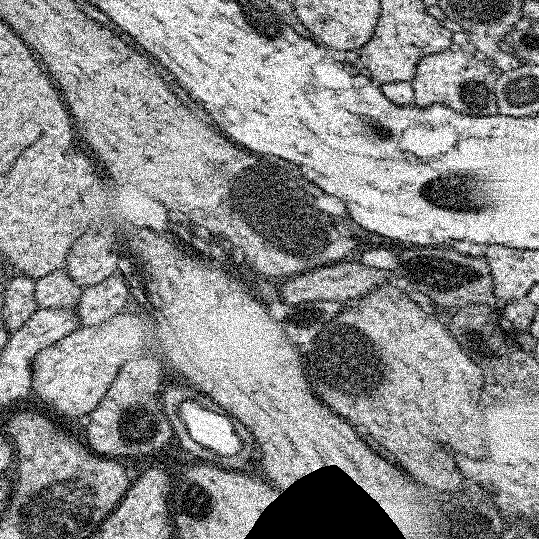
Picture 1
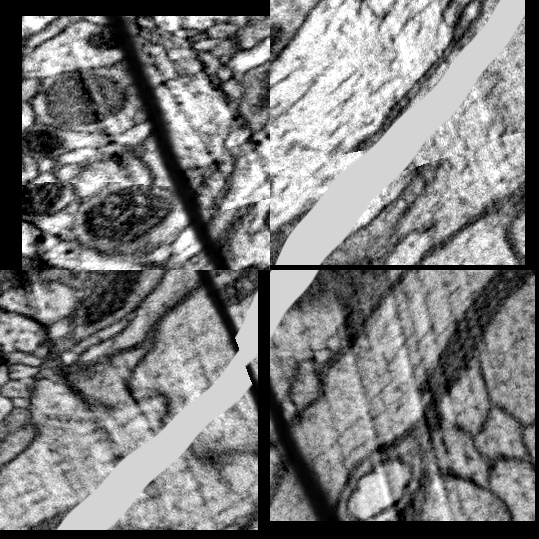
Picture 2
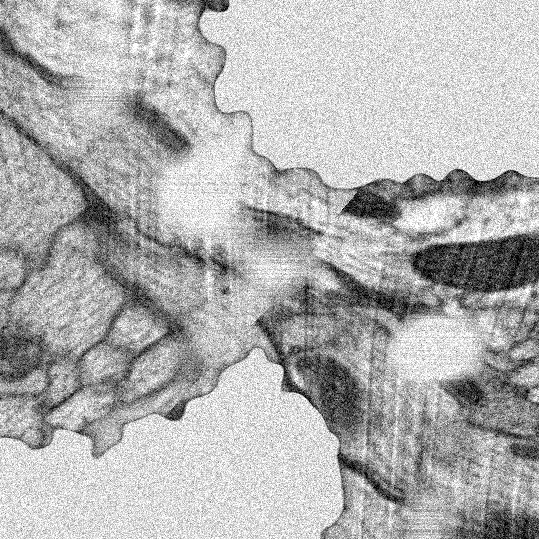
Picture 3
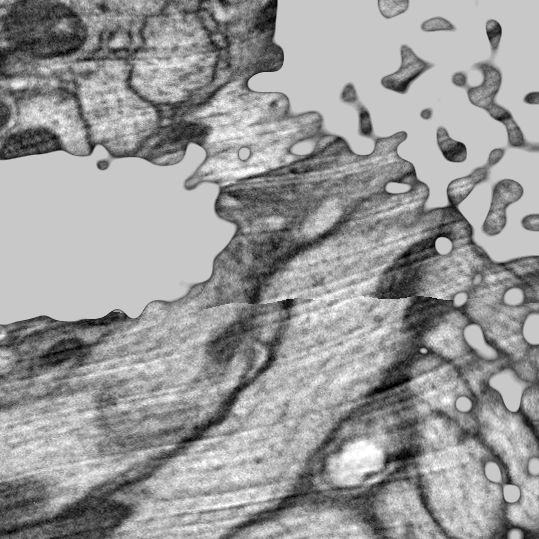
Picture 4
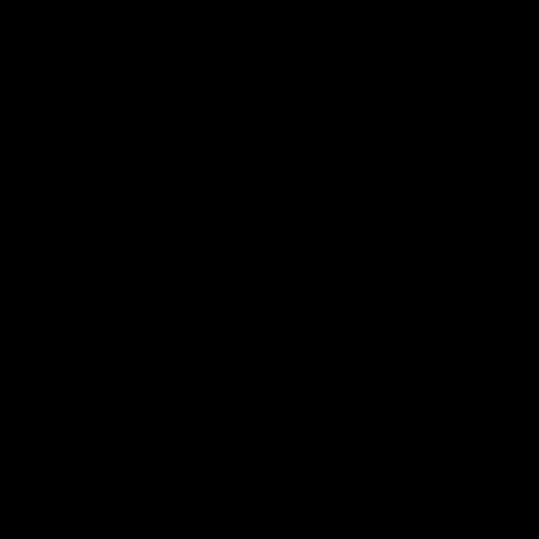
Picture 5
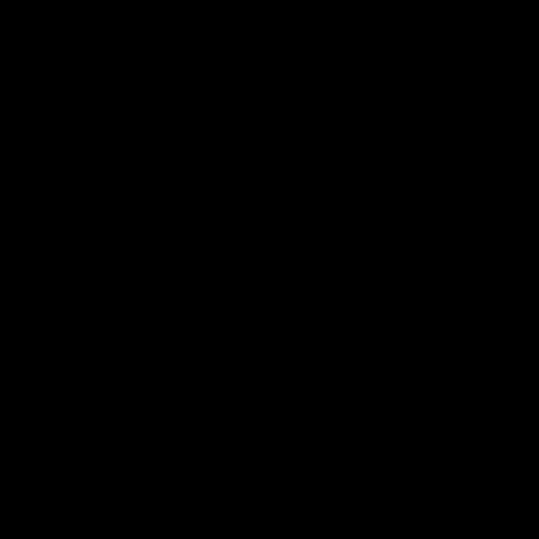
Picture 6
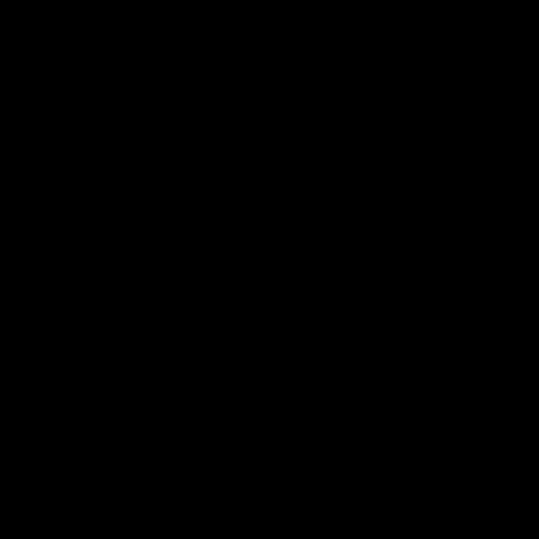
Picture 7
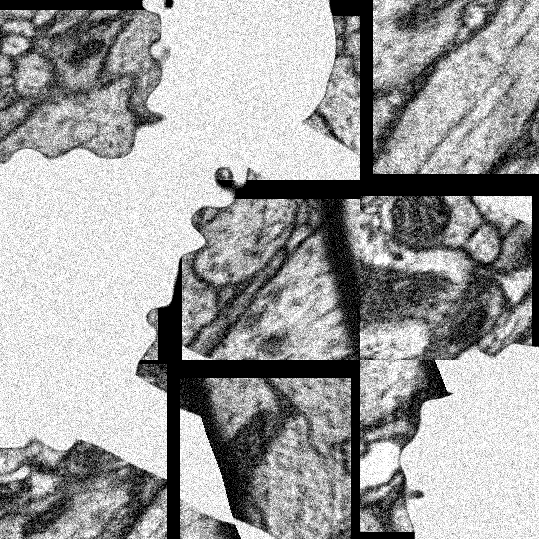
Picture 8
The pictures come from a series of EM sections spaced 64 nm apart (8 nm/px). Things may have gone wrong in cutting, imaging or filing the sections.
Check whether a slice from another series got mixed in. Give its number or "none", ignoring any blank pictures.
none

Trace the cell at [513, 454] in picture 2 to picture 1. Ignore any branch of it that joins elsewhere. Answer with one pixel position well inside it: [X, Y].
[55, 290]

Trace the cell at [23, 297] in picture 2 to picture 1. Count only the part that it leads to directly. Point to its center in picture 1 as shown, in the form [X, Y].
[514, 271]

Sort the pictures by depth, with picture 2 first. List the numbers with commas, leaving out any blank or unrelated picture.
2, 8, 4, 3, 1

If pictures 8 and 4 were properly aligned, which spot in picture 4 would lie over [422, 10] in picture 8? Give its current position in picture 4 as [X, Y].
[230, 336]

